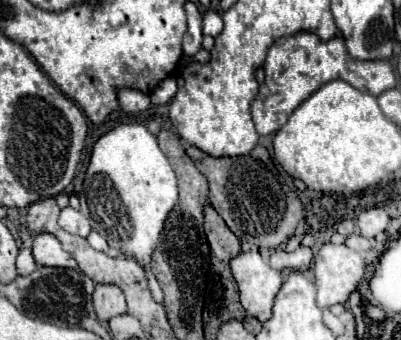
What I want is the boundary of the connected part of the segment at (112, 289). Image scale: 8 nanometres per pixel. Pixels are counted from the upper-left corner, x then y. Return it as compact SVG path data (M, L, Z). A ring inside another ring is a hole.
M98 284L94 290L94 310L100 322L108 322L110 318L126 312L126 300L118 286Z

